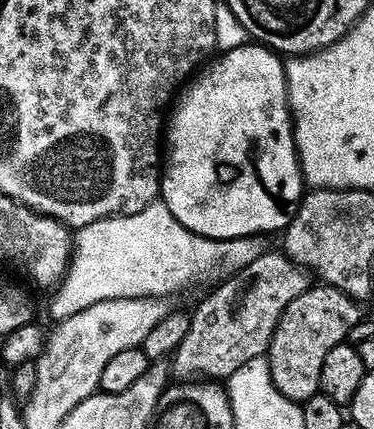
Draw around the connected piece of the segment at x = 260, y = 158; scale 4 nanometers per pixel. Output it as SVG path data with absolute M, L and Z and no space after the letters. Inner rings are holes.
M247 42L236 49L217 55L211 63L201 67L198 74L191 77L187 87L175 97L174 107L166 120L166 159L160 173L159 199L170 210L170 214L174 214L174 218L178 218L182 226L186 226L186 230L211 240L237 240L243 236L258 236L276 231L279 233L287 228L288 223L294 218L300 199L305 194L306 185L292 133L292 113L288 110L288 83L284 77L284 65L285 61L271 48L259 42Z

